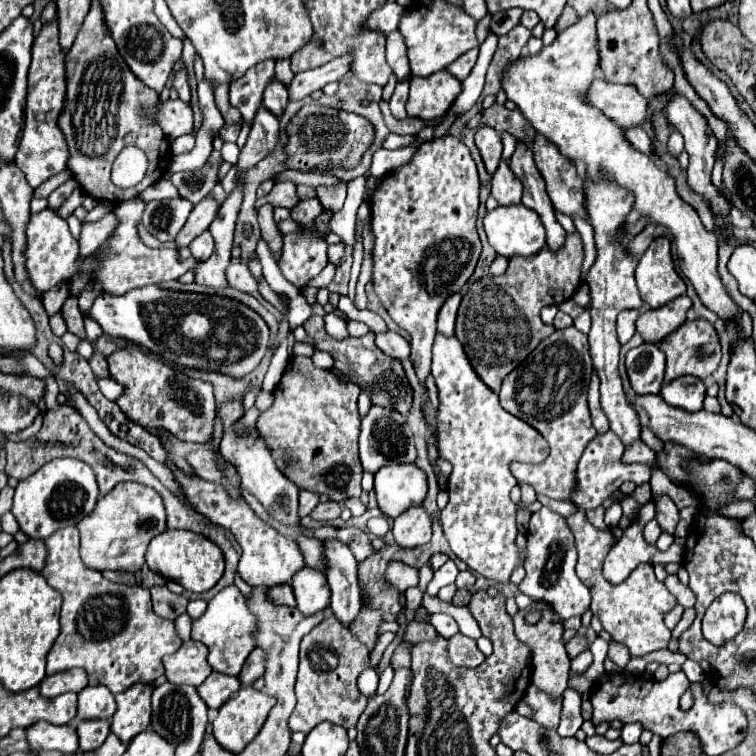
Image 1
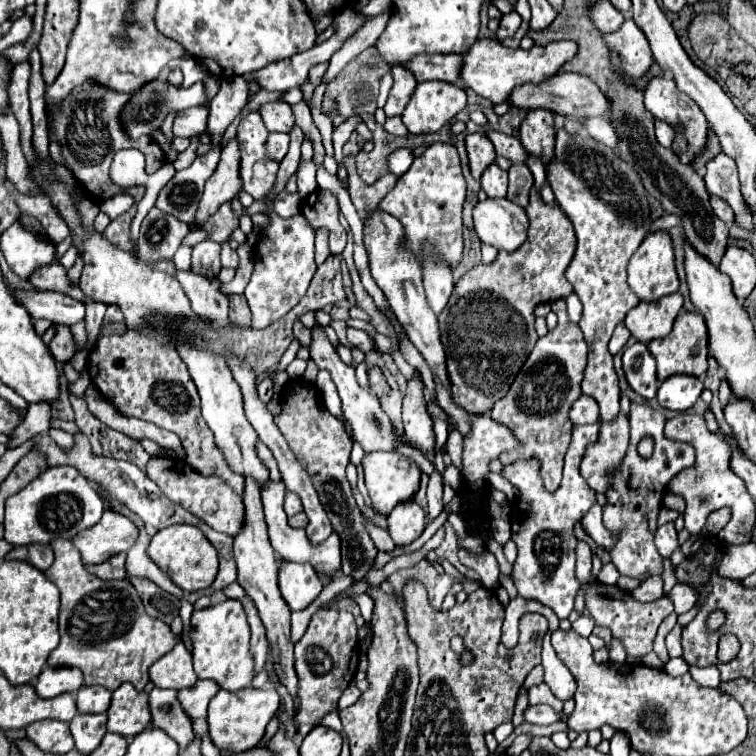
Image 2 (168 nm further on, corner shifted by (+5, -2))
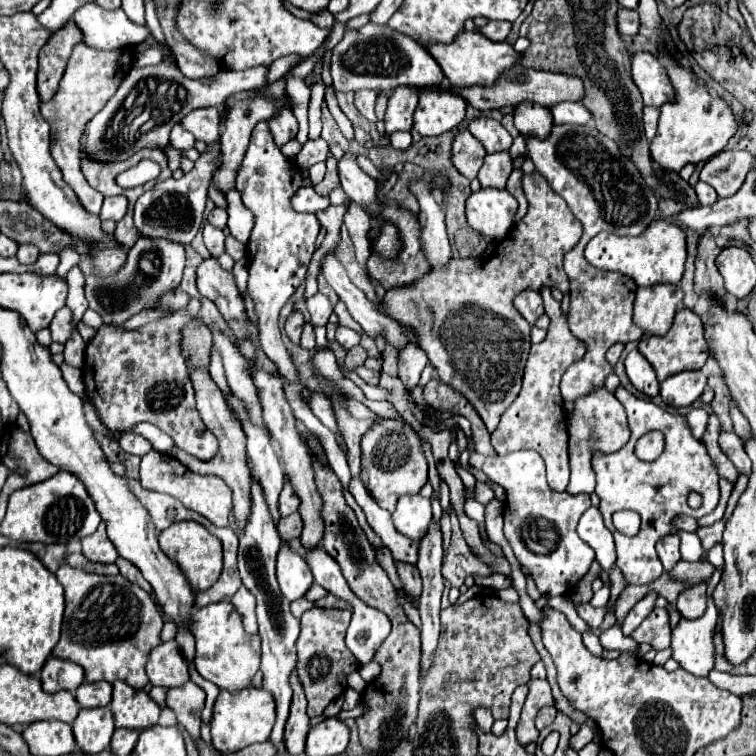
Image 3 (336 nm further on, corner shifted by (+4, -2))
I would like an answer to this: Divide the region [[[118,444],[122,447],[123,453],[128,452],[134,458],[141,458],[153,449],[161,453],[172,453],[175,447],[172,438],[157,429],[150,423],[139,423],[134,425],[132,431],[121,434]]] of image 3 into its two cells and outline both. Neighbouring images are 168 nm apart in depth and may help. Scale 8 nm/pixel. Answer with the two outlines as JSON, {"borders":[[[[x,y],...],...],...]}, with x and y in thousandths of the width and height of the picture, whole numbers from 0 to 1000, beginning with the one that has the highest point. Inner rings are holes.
{"borders":[[[[184,560],[184,562],[177,562],[175,567],[176,574],[183,574],[198,587],[201,587],[202,594],[213,599],[228,599],[229,591],[231,591],[230,583],[228,579],[213,571],[212,567],[208,567],[208,563],[204,563],[198,560]]],[[[168,570],[160,575],[156,587],[161,591],[163,599],[169,598],[177,606],[187,606],[187,603],[192,603],[197,597],[202,595],[201,587],[193,579],[176,574],[175,570]]]]}

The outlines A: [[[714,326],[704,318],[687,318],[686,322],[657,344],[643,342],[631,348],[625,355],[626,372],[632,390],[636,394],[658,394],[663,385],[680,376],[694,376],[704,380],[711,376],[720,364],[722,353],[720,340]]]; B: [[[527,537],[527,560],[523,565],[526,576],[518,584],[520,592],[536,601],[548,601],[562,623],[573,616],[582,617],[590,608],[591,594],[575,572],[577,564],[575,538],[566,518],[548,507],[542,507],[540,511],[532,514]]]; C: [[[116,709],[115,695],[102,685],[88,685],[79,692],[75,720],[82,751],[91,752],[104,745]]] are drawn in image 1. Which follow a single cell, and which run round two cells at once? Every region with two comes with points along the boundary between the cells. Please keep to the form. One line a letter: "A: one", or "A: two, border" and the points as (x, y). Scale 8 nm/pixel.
A: two, border (657, 344), (665, 358), (663, 384)
B: one
C: two, border (110, 719), (83, 719), (76, 722)

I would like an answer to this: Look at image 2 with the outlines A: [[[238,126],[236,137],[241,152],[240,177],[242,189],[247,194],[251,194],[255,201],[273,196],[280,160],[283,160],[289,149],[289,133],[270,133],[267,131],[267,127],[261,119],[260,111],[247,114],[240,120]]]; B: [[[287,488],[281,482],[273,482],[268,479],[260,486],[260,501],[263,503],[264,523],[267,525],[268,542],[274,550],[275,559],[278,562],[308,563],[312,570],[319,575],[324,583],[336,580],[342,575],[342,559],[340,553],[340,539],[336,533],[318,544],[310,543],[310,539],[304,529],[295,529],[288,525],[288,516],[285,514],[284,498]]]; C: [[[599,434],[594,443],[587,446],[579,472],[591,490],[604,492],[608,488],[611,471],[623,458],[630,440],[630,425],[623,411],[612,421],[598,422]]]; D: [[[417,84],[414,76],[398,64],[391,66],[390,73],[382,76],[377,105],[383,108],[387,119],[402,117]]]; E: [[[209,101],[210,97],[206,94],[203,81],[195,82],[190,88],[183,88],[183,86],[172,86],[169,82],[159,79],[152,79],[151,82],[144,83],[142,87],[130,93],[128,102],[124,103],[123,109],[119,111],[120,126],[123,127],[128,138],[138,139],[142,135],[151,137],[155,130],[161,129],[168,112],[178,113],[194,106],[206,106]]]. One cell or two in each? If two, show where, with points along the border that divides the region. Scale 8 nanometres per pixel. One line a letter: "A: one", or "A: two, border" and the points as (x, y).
A: two, border (269, 132), (265, 142), (266, 152), (269, 156), (279, 161)
B: one
C: one
D: two, border (390, 72), (393, 83), (388, 91), (384, 107)
E: one

